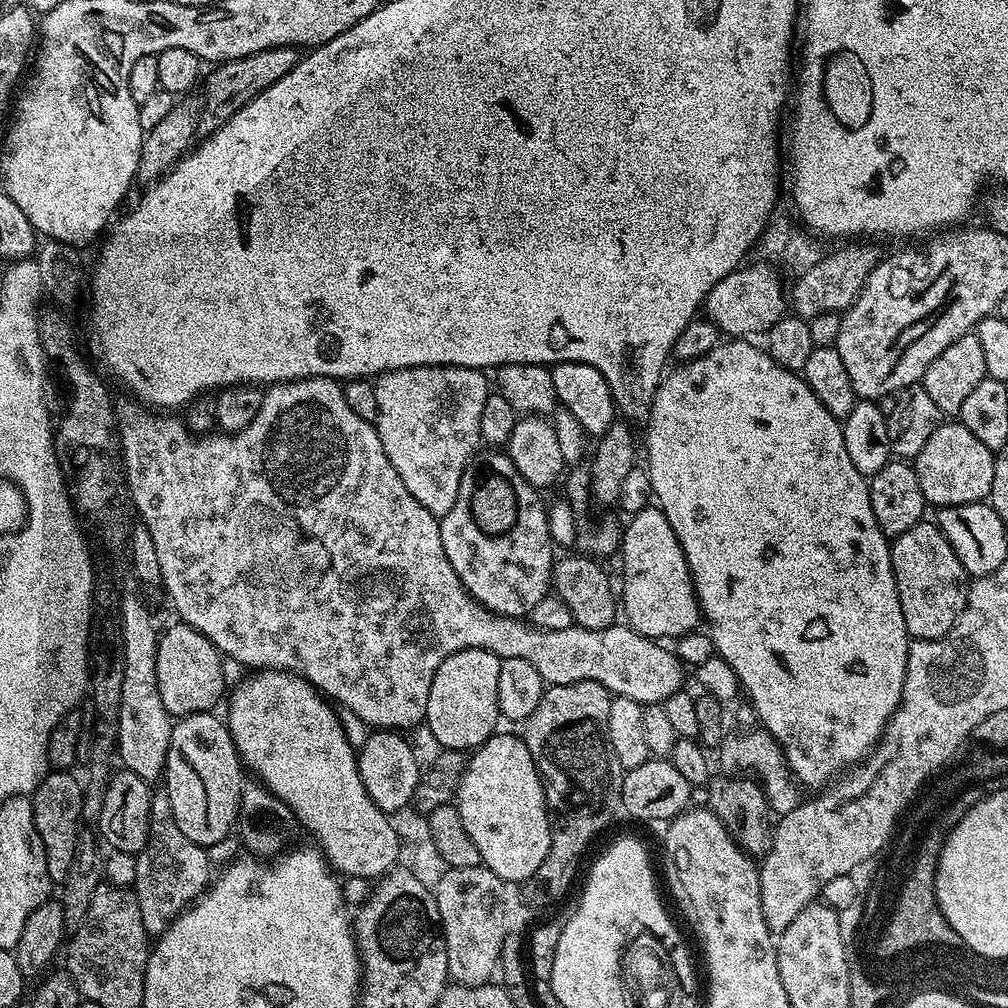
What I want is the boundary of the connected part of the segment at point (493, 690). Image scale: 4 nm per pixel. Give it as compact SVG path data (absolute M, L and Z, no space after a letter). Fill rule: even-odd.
M481 648L458 650L438 666L434 682L430 682L430 702L426 706L426 728L432 731L441 749L475 750L485 744L497 731L496 720L501 719L498 706L498 670L501 659Z

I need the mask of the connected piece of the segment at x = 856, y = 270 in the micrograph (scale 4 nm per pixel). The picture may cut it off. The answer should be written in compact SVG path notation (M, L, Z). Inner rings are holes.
M848 242L845 248L836 248L810 266L810 270L795 277L796 285L790 288L790 308L795 315L811 321L816 316L831 312L843 314L858 298L868 275L875 270L882 259L882 252L872 242ZM868 243L868 244L860 244Z

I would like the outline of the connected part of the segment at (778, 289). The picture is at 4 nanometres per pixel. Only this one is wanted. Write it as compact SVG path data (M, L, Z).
M767 262L755 263L741 266L726 274L726 278L715 284L704 299L702 308L707 319L718 325L725 337L756 338L759 332L760 335L768 333L774 322L778 322L781 316L785 315L786 284L784 288L783 282L780 281L781 273Z

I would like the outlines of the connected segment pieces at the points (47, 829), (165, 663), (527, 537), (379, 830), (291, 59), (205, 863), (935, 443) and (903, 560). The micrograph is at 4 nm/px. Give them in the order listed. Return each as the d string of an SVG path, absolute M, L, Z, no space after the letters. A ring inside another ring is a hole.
M68 770L49 771L30 797L34 826L38 826L38 838L42 838L42 846L46 850L46 870L50 870L50 878L54 882L63 882L70 871L74 862L76 837L82 832L80 815L84 805L84 789L81 781L76 781L72 774Z
M175 622L159 633L156 641L156 673L158 694L162 694L162 706L174 718L189 716L195 712L211 712L226 692L223 680L222 654L198 630L189 624Z
M484 450L472 457L462 474L458 498L445 516L439 517L442 550L458 574L464 589L482 606L503 616L527 617L550 595L554 543L548 526L548 509L540 501L541 493L522 474L504 450Z
M261 668L245 675L231 692L227 697L226 723L243 767L251 775L253 772L256 775L253 777L292 811L299 827L301 824L316 839L313 840L315 847L323 852L329 865L341 877L361 876L368 881L397 867L399 836L389 813L374 806L370 794L366 794L366 786L362 786L356 761L357 749L347 740L337 709L316 691L310 681L295 676L293 672L280 672L277 668Z
M278 46L262 50L258 54L250 54L246 58L225 60L223 64L215 65L211 69L213 72L209 76L207 73L202 80L204 96L202 95L199 131L204 134L218 131L220 125L226 123L234 114L238 114L242 106L246 106L246 102L250 102L259 92L274 86L278 78L285 76L300 61L301 55L301 49L295 46Z
M156 790L152 793L148 841L141 852L135 853L135 858L134 891L138 898L138 910L142 910L142 926L146 926L149 937L159 938L168 925L204 893L214 876L214 864L205 845L190 842L190 838L178 830L167 791Z
M941 422L934 434L930 434L926 446L922 446L922 450L917 454L914 467L925 501L929 505L936 504L937 509L942 509L987 501L994 486L995 461L993 449L982 446L982 442L978 442L978 438L974 438L974 434L970 434L964 424Z
M919 520L910 530L895 537L891 541L892 569L894 582L898 586L898 598L902 602L902 618L906 618L906 630L912 640L937 640L942 638L956 624L962 614L968 597L970 577L962 562L958 562L958 554L954 554L954 546L942 534L942 530L931 520Z

